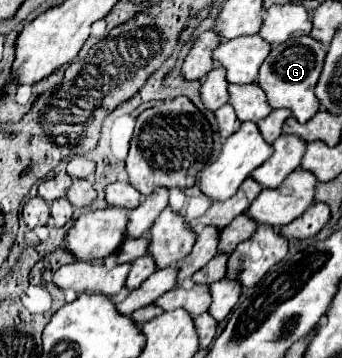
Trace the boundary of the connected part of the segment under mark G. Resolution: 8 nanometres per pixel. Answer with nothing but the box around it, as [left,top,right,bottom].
[256,35,326,123]

